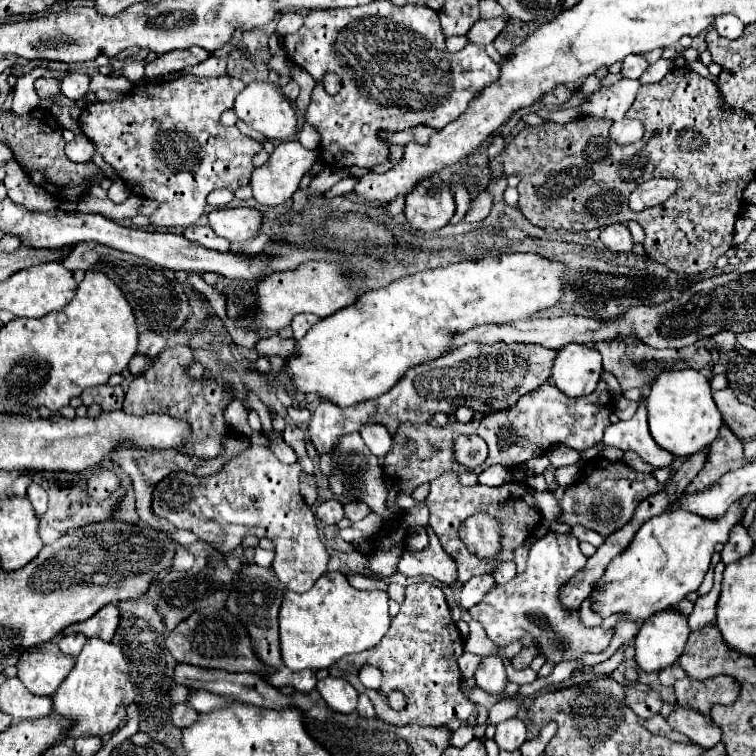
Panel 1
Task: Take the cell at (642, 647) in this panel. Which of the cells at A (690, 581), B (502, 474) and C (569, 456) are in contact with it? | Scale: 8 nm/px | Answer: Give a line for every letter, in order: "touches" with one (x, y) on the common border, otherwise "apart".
A: touches (653, 613)
B: apart
C: apart

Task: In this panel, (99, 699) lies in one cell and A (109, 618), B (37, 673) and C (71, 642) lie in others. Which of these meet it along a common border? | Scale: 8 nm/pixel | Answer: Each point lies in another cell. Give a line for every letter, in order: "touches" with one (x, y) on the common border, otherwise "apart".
A: touches (100, 638)
B: touches (65, 677)
C: touches (82, 648)

